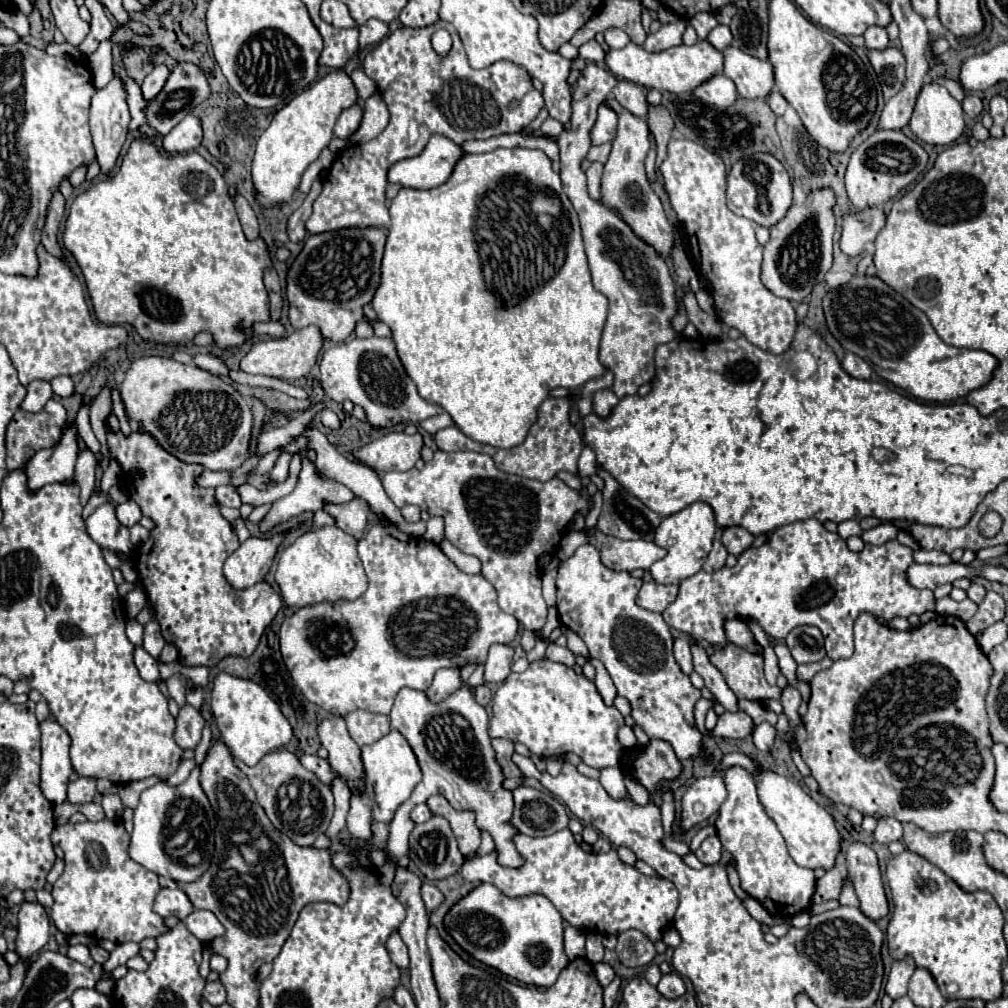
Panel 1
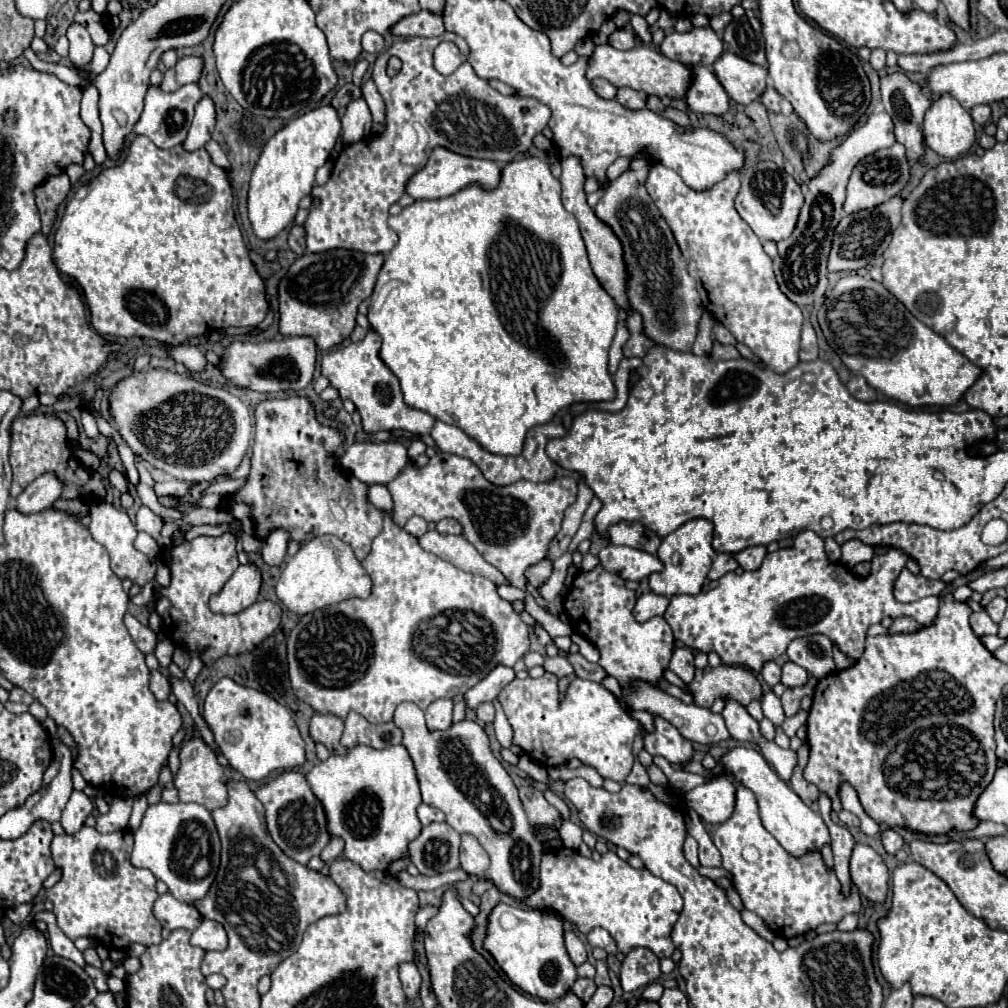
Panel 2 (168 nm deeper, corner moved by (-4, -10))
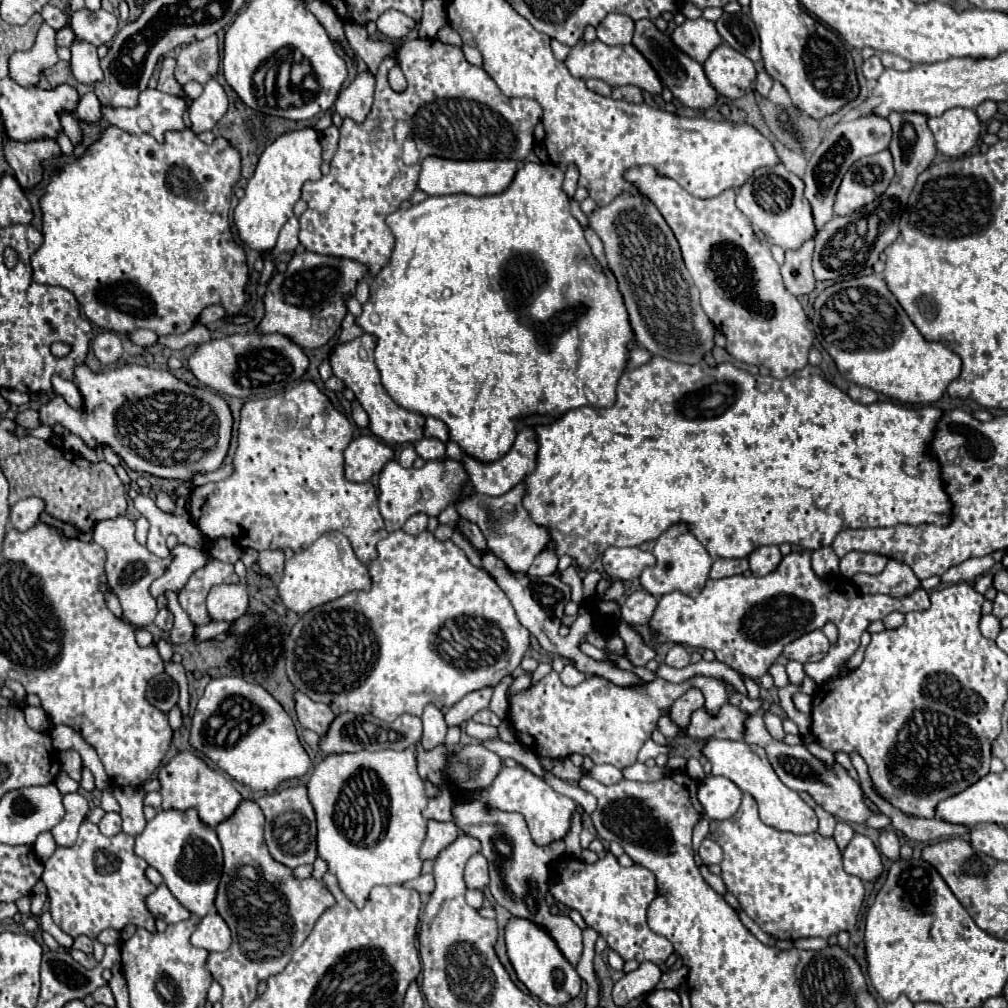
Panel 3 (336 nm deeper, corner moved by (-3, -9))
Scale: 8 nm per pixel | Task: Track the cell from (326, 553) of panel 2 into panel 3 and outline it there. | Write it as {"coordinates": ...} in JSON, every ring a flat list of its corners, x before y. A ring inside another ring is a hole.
{"coordinates":[[327,532,317,542,313,542,307,550,295,554,285,562,285,574,279,582,279,596,283,604,297,612,305,614,311,608,317,608,325,602,331,602,345,592,353,590,371,590,371,576,367,568,355,558,355,552,341,532]]}

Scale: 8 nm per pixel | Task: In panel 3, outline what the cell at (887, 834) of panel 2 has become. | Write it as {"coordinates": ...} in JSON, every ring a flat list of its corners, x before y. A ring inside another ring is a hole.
{"coordinates":[[883,830,879,836,879,850,891,860,899,858,899,838,893,830]]}

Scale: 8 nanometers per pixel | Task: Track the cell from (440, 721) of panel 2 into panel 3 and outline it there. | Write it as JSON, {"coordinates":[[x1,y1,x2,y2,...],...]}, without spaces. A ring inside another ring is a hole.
{"coordinates":[[427,706,421,716,421,722,423,722,423,736,421,736,423,748,431,750,445,742,447,722,445,722,443,712,437,706]]}

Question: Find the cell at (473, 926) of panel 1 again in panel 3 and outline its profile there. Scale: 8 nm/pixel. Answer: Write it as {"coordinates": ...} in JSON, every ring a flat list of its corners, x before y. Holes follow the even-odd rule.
{"coordinates":[[511,918,505,926,505,948,507,958,515,968,517,978,527,986,527,990,537,996,541,1002,549,1006,563,1006,571,998,575,998,581,990,581,978,575,968,567,962,567,958,557,948,555,940,543,926,527,920,527,918]]}

